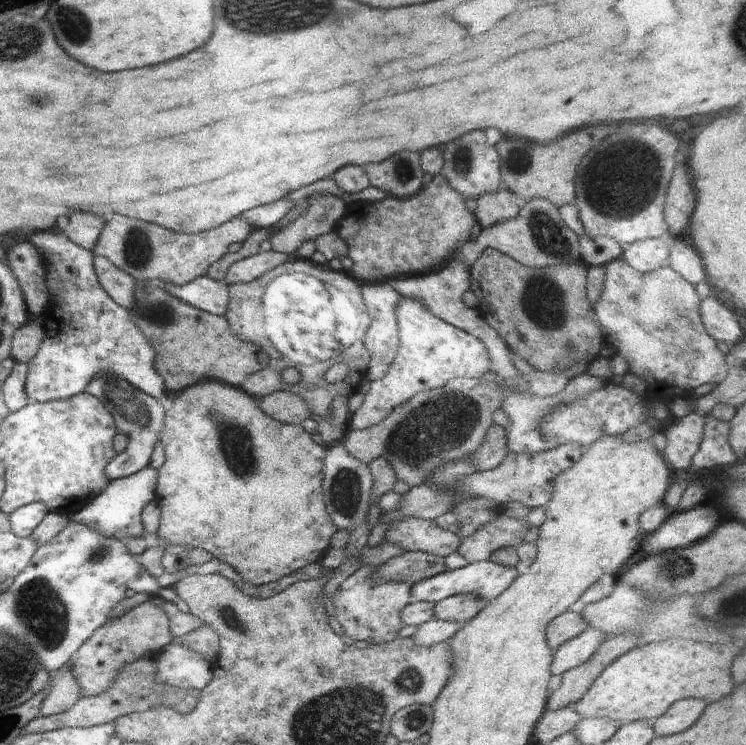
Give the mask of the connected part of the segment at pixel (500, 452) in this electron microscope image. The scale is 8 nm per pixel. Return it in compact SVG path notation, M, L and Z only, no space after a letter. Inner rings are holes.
M493 423L484 436L484 442L472 452L476 470L482 472L497 468L507 458L508 450L506 430Z

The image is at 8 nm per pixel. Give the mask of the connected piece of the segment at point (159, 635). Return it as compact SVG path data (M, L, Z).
M146 600L144 604L126 610L122 616L100 626L75 653L71 672L80 682L80 695L98 696L106 692L114 684L122 666L144 658L148 652L159 652L172 642L174 639L170 633L170 622L160 603Z

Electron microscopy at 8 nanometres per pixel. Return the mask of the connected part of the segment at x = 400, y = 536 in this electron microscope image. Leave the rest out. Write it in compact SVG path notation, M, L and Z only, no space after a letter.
M420 517L417 518L404 518L404 520L398 520L394 524L392 530L386 528L382 541L384 542L398 542L405 551L421 551L435 556L442 556L445 558L450 556L453 552L458 551L461 538L456 533L450 533L442 528L436 526L433 520L425 520Z

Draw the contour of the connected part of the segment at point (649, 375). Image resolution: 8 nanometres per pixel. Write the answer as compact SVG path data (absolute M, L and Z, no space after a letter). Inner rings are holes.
M620 258L606 266L606 288L594 312L604 328L606 342L624 356L630 350L636 358L628 372L642 377L651 386L662 384L660 388L672 396L693 392L702 384L720 384L728 374L725 354L718 349L716 340L706 334L698 306L700 296L694 286L671 266L656 267L642 274ZM684 316L692 318L692 326L682 320Z

